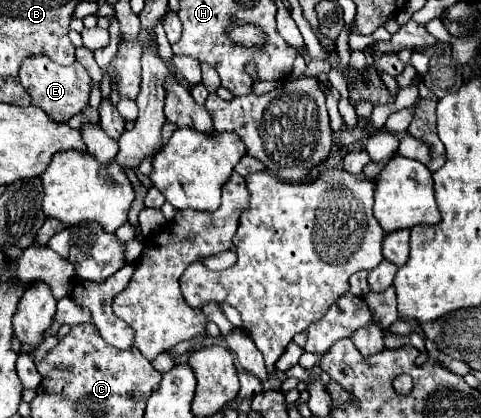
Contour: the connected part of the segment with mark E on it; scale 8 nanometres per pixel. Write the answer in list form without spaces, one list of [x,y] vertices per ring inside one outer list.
[[[42,54],[30,56],[20,66],[20,82],[30,94],[32,104],[42,108],[56,122],[68,122],[74,114],[78,114],[88,106],[90,76],[80,62],[74,62],[70,66],[60,66],[52,62],[48,56],[42,56]]]

